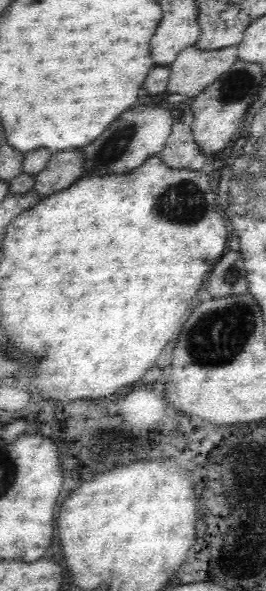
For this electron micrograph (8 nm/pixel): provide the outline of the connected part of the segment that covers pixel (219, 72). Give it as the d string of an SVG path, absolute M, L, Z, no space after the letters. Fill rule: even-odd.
M196 44L186 47L170 64L168 95L178 94L196 99L204 88L215 83L238 60L238 46L219 50L203 50Z

